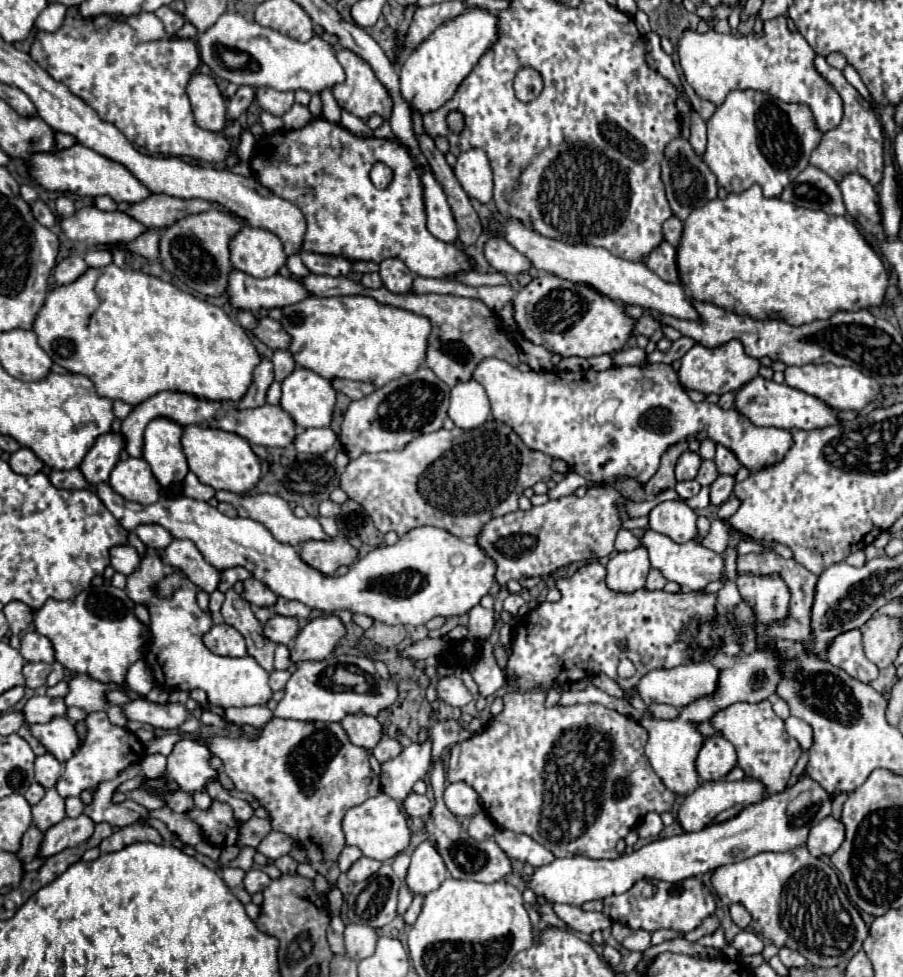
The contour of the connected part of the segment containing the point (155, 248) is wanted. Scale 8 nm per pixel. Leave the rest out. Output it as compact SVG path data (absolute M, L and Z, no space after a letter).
M147 230L145 234L141 234L131 244L125 244L125 248L141 254L147 260L153 260L153 258L159 256L159 232L157 230Z

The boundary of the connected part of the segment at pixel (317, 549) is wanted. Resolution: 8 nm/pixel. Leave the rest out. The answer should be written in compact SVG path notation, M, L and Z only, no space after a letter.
M333 536L329 540L309 540L301 546L301 558L325 574L335 574L339 566L351 566L357 560L357 548L347 538Z

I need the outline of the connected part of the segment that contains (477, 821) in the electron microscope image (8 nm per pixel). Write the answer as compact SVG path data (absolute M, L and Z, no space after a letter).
M479 812L477 816L471 818L471 824L469 824L467 832L469 832L469 836L475 838L475 840L485 840L485 838L493 836L495 828L497 828L497 826L493 824L493 820L491 820L485 812Z

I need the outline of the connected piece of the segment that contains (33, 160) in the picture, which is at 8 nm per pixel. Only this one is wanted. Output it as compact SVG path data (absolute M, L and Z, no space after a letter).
M75 144L71 148L57 150L57 152L31 154L25 166L29 174L33 176L33 180L51 192L73 192L73 194L91 196L91 198L111 196L115 202L133 202L133 204L145 200L151 194L125 166L97 154L95 150L83 144Z

